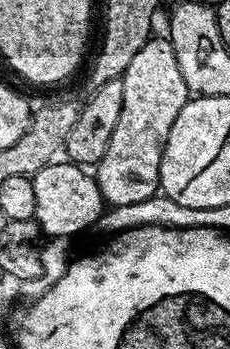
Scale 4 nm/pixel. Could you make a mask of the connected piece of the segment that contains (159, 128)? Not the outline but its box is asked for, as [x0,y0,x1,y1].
[95,38,191,206]

